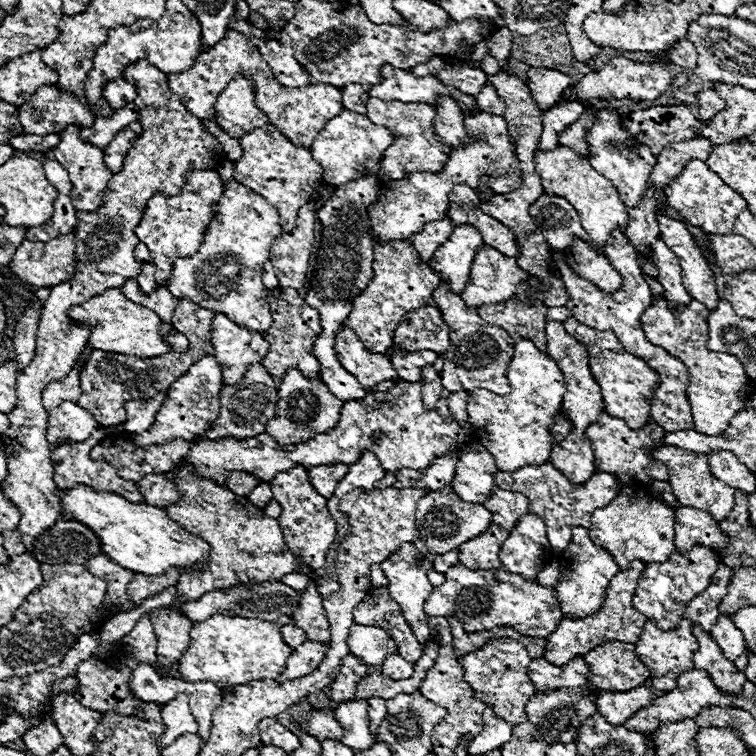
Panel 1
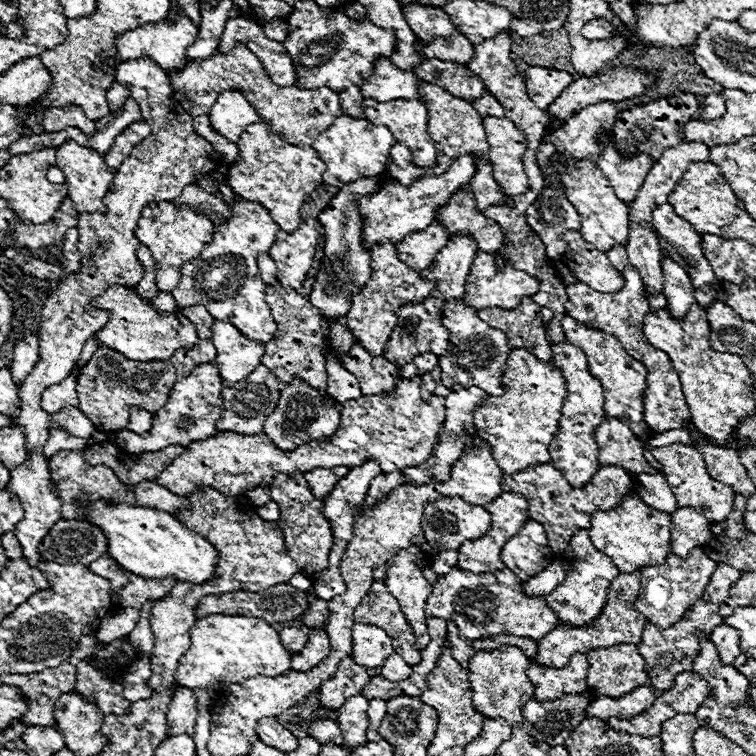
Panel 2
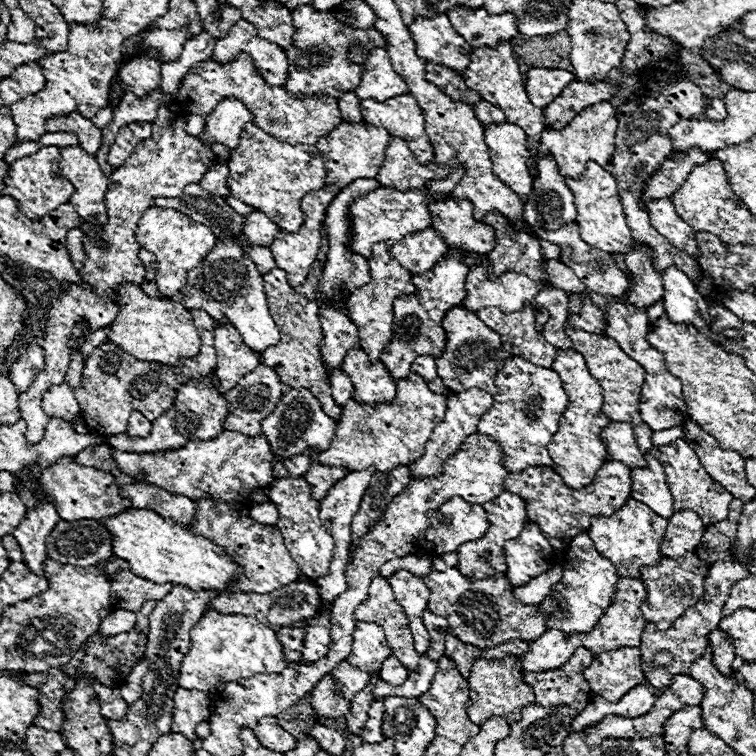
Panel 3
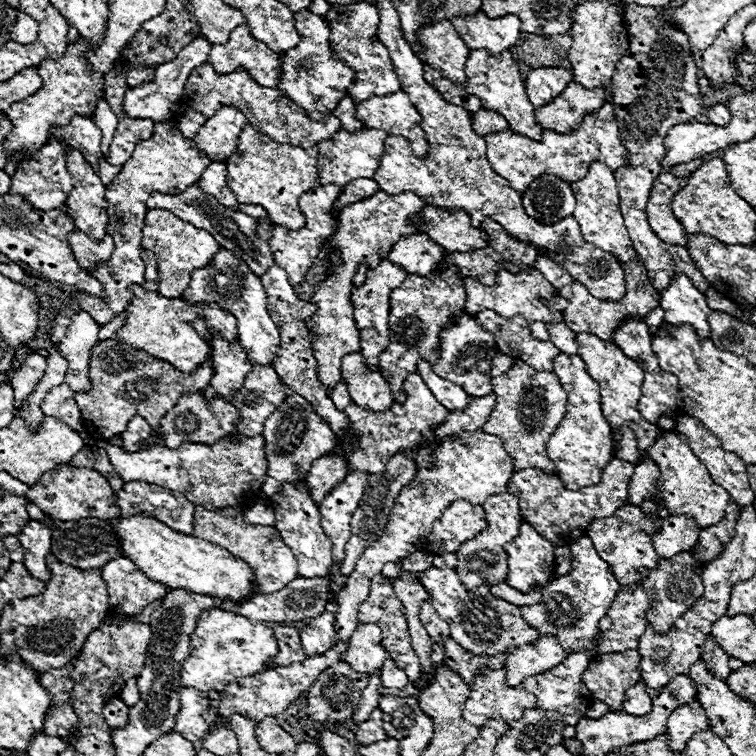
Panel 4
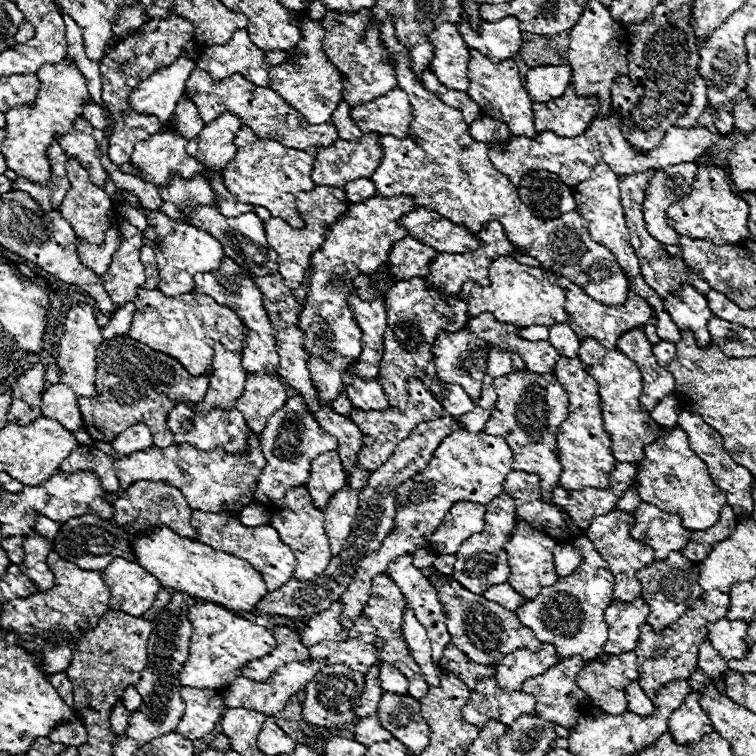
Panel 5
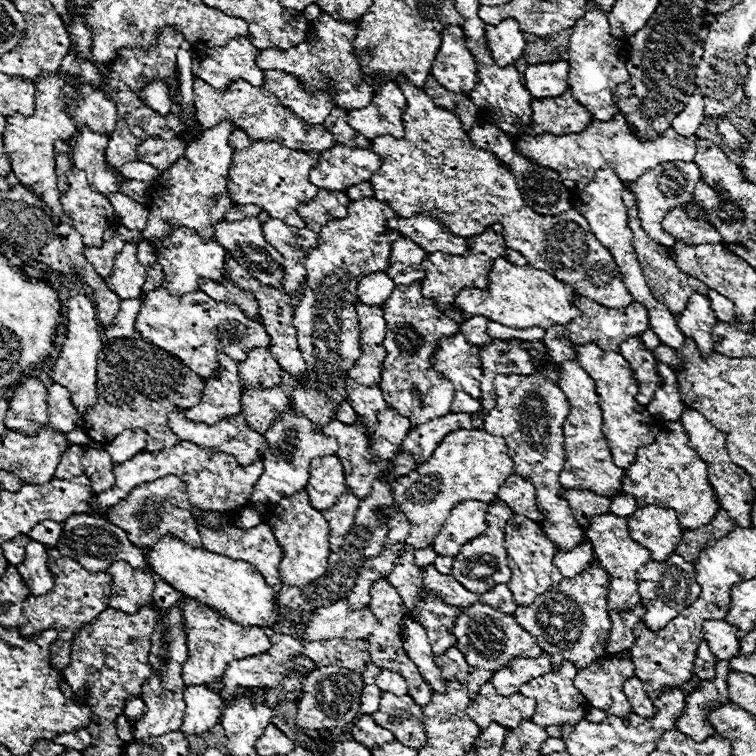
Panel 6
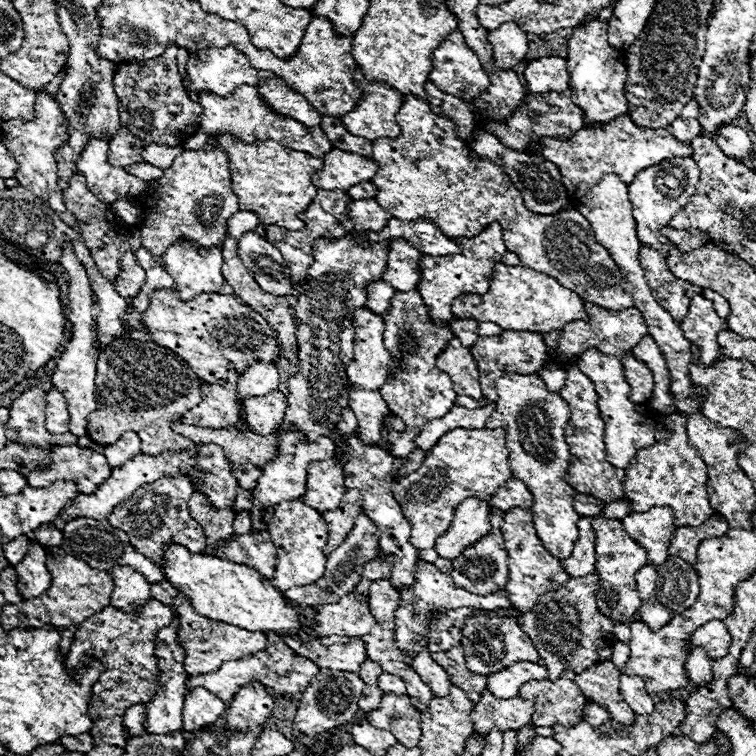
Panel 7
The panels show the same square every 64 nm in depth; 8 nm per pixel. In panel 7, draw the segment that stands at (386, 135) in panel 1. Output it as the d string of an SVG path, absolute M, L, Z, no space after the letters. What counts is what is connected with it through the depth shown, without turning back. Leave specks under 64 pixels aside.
M332 148L324 154L324 164L312 174L312 184L324 190L348 190L348 186L372 180L378 166L372 158Z

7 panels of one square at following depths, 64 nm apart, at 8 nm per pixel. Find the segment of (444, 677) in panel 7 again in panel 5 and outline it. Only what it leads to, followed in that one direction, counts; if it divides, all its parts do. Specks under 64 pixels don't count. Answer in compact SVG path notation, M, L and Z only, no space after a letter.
M406 608L404 612L404 638L408 640L408 648L412 650L412 656L416 658L418 666L422 668L424 680L430 686L438 686L440 678L438 678L438 666L432 660L432 650L430 650L430 640L426 636L424 626L418 622L418 618L414 616L414 612L410 608Z

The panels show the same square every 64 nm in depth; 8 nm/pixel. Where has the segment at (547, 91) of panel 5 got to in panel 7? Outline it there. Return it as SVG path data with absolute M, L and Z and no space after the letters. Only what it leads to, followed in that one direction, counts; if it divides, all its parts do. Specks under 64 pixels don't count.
M540 58L530 60L526 70L526 88L532 94L546 94L546 92L564 92L568 90L568 70L564 58Z

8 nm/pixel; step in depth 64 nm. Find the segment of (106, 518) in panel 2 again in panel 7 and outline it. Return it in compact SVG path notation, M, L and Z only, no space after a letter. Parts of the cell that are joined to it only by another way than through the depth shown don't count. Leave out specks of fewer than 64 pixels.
M180 544L164 546L164 578L182 592L198 614L204 614L212 620L228 622L244 630L260 632L278 632L278 634L296 634L300 630L296 610L282 598L282 592L276 590L270 580L262 578L254 568L244 564L230 562L228 558L192 554Z

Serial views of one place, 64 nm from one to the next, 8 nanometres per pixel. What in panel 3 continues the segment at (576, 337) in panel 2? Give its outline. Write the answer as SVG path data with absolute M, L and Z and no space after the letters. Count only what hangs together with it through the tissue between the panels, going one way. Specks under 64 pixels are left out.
M566 322L566 334L572 338L574 350L584 354L584 360L586 360L586 366L588 366L590 374L600 382L600 386L604 390L602 392L604 394L602 412L614 422L628 422L632 426L632 430L634 430L634 436L638 440L640 450L648 452L652 448L652 430L640 418L640 394L642 394L646 370L638 362L634 362L618 346L616 340L612 340L606 334L590 334L590 332L584 332L584 330L574 330L568 322Z

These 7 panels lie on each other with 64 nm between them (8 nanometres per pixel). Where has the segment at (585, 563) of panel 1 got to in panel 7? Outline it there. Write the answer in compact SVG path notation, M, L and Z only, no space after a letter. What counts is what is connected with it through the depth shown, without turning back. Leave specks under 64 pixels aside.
M596 572L570 578L560 590L552 590L552 594L538 598L532 610L520 612L518 626L532 638L542 662L548 666L548 680L560 678L566 668L576 670L576 674L584 672L598 662L598 652L612 644L612 622L602 618L596 604L598 584L600 576Z

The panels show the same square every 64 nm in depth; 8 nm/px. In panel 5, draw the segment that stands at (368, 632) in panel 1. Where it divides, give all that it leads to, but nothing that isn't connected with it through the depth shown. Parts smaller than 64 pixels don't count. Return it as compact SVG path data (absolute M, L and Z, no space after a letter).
M362 634L360 638L348 638L348 642L322 642L312 646L310 658L326 658L328 664L346 664L356 672L366 674L372 666L380 664L376 654L376 636Z

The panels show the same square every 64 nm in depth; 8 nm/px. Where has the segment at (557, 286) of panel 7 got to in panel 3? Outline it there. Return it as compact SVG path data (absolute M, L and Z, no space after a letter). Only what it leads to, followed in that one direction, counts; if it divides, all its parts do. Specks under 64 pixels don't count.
M484 262L484 264L478 264L478 266L472 266L468 276L466 276L466 298L464 298L464 306L472 312L478 312L482 308L488 308L488 306L494 306L506 314L510 312L516 312L524 306L524 302L530 302L534 308L540 308L536 302L534 302L534 296L542 290L542 282L534 282L530 280L526 274L518 274L518 272L502 272L500 276L496 278L488 278L488 266L490 262Z

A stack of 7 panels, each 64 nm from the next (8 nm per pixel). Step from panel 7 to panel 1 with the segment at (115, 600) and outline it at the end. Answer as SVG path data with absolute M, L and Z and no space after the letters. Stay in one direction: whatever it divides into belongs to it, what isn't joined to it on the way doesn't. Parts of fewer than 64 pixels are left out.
M172 568L160 576L146 576L146 574L136 574L132 578L132 582L128 584L128 598L140 606L148 596L154 596L158 592L162 592L168 586L176 586L180 578L180 570Z

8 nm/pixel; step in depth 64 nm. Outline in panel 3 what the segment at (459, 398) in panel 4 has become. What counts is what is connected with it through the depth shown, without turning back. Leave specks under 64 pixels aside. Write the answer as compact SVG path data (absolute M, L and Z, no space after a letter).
M420 356L416 358L416 362L412 364L412 370L410 372L416 372L420 374L426 382L432 382L436 378L436 360L432 356Z

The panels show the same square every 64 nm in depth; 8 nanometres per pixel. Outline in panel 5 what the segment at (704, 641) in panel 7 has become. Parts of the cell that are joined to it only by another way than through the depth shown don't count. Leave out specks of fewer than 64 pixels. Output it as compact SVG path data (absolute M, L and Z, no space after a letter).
M722 618L718 622L708 624L708 640L720 652L722 658L742 660L750 652L746 644L748 624L744 620L728 620Z

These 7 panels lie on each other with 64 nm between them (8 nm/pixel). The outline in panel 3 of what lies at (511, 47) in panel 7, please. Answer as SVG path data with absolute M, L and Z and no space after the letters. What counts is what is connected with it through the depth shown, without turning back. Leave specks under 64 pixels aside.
M452 6L448 18L454 30L466 38L472 48L480 46L496 46L500 40L512 40L516 30L516 18L512 14L488 14L484 8L470 8L470 6Z

